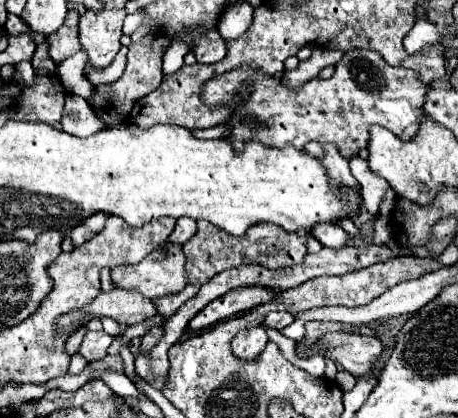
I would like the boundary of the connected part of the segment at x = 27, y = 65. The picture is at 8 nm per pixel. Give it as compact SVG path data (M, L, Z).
M21 61L16 65L16 70L21 73L23 80L27 85L33 84L36 74L30 61Z

